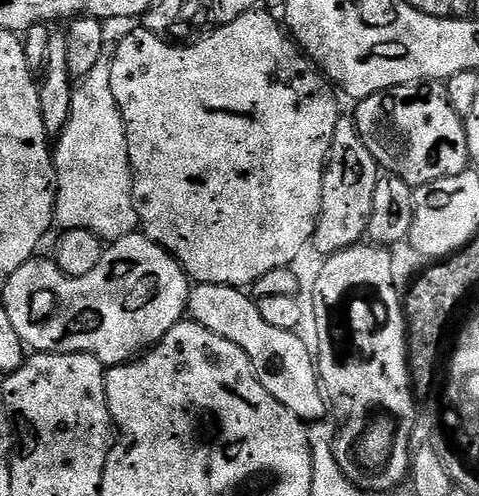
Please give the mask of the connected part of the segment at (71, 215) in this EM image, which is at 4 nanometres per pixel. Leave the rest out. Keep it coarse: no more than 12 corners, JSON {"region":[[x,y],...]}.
{"region":[[104,58],[53,144],[55,224],[139,228],[125,122]]}

